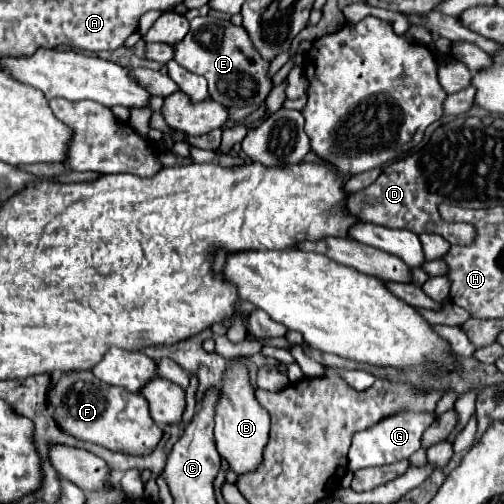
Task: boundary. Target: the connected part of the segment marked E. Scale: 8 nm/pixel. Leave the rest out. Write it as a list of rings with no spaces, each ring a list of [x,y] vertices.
[[[200,16],[190,22],[190,32],[182,42],[174,44],[174,60],[208,80],[210,98],[220,102],[222,106],[258,106],[266,100],[272,90],[272,80],[266,78],[268,62],[262,60],[254,46],[250,46],[250,38],[242,26],[232,26],[230,20],[218,20],[212,16]]]

